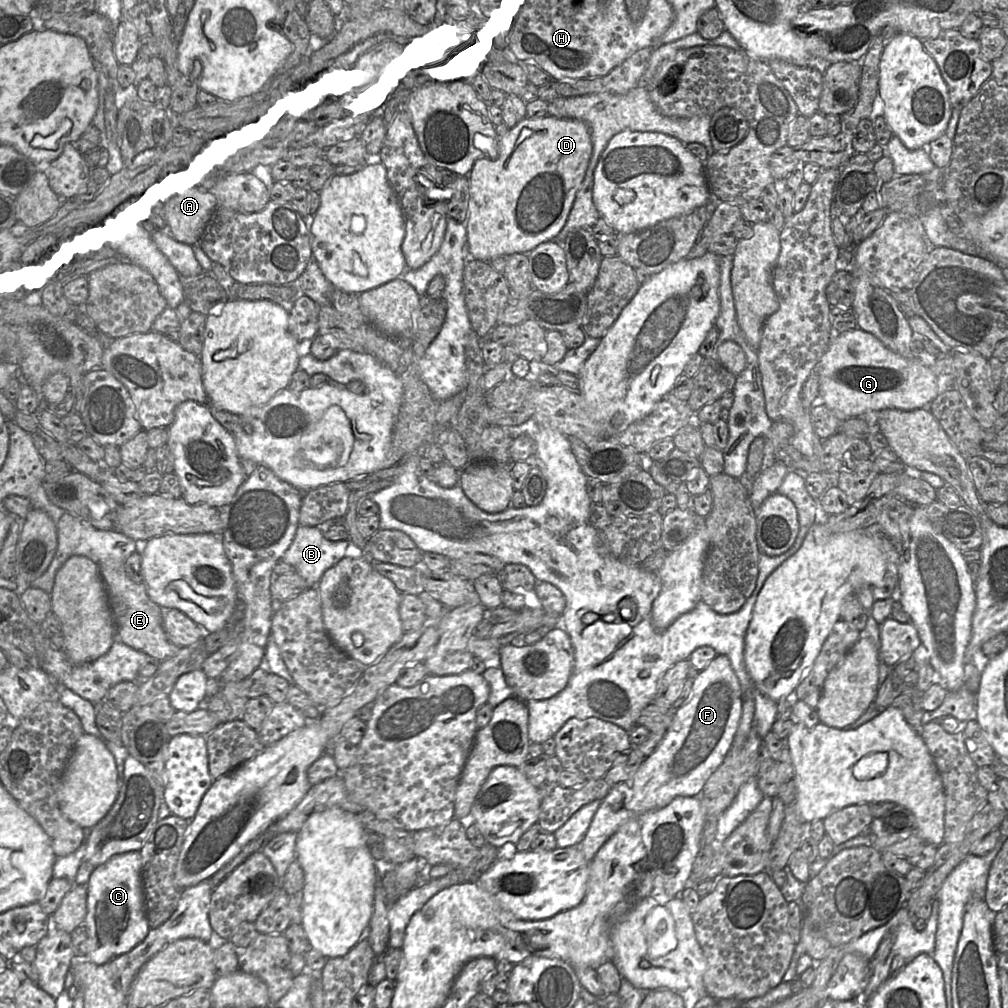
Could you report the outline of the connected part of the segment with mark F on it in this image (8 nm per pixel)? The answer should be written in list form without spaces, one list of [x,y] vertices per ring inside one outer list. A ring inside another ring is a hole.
[[[718,654],[709,665],[693,680],[688,700],[673,710],[672,724],[666,731],[658,749],[645,759],[635,775],[625,782],[612,786],[596,811],[589,829],[578,845],[591,863],[599,849],[610,839],[618,828],[630,819],[667,806],[680,796],[699,796],[702,789],[721,765],[732,747],[733,739],[741,718],[742,689],[726,655]]]

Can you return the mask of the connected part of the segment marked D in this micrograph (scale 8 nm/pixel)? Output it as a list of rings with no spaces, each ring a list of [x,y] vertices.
[[[550,115],[538,119],[525,117],[510,128],[500,138],[499,155],[495,159],[477,159],[469,173],[470,198],[465,223],[469,257],[490,261],[497,256],[528,254],[543,242],[556,241],[584,180],[592,149],[590,129],[585,122],[577,119]]]

